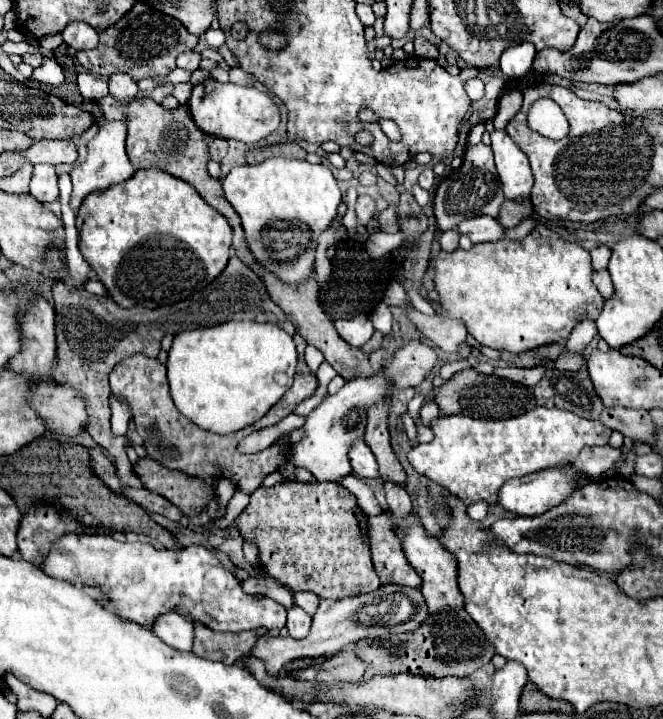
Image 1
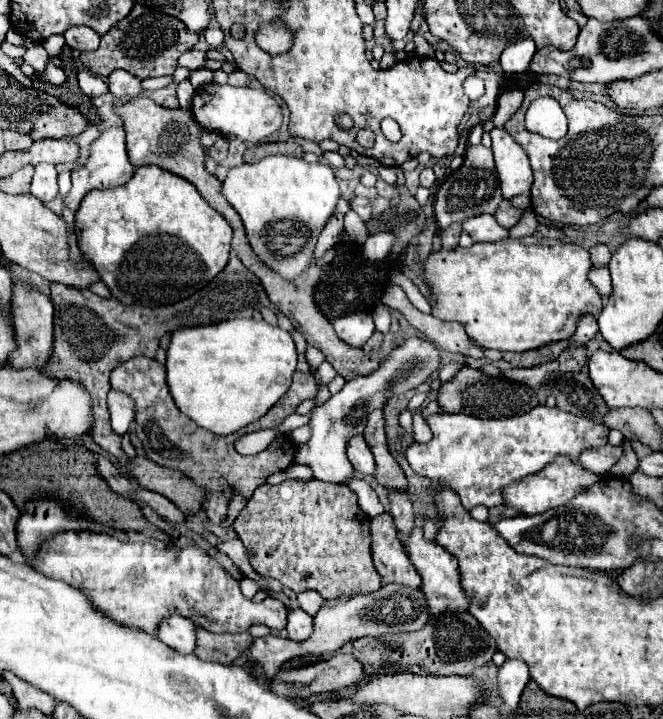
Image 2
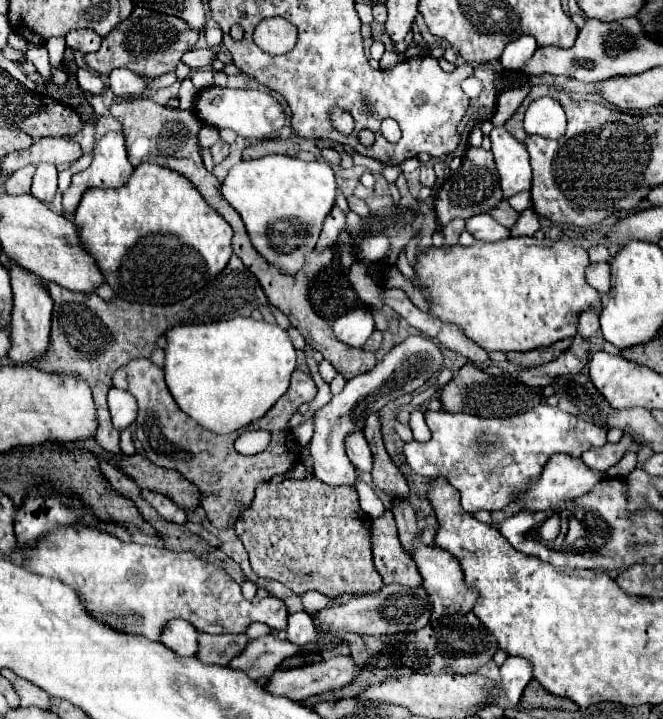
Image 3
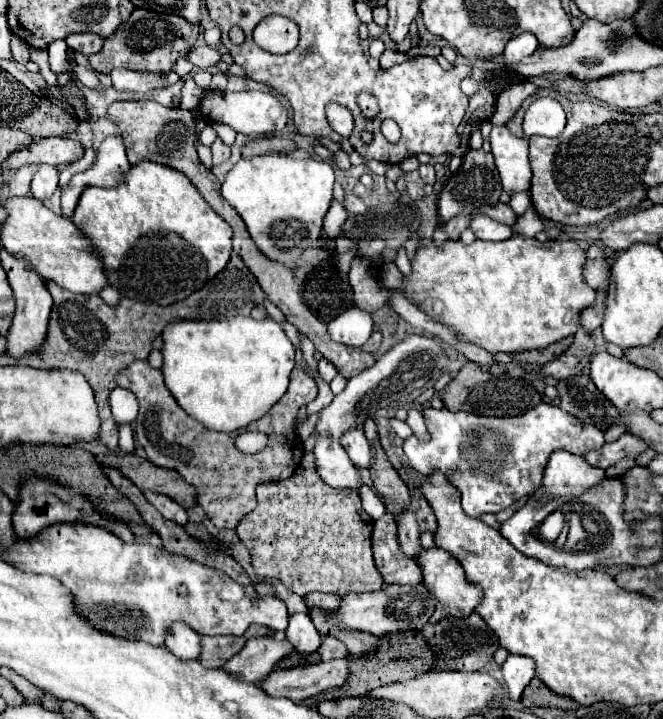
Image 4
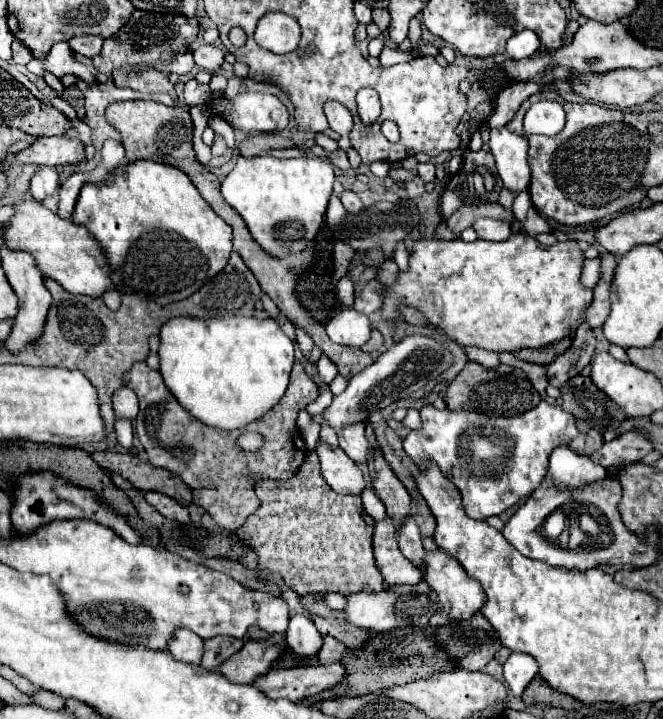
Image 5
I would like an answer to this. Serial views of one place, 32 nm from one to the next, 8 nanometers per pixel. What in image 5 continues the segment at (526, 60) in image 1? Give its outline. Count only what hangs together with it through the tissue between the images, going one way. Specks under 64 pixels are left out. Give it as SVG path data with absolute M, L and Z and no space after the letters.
M522 30L512 36L506 44L506 52L510 60L522 60L536 54L540 48L540 38L532 30Z

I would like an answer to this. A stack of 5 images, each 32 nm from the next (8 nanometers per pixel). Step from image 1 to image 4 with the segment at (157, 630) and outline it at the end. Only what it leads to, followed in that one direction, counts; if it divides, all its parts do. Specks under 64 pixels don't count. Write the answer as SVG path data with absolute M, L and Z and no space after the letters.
M174 624L166 636L166 648L180 660L200 660L200 636L186 624Z

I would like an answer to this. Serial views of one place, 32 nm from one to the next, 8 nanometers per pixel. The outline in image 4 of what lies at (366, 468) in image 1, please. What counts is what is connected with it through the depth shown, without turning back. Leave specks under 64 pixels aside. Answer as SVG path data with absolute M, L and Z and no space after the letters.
M350 428L342 434L340 444L344 446L344 450L348 452L350 460L358 466L358 468L368 468L370 466L370 446L368 440L364 436L362 428Z

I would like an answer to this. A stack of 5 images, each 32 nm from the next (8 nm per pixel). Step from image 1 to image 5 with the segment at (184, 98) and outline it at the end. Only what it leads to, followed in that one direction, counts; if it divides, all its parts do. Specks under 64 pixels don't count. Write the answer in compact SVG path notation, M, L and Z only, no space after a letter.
M194 78L186 82L184 86L184 102L186 106L198 106L198 104L204 104L208 102L212 96L212 90L208 84L198 84Z

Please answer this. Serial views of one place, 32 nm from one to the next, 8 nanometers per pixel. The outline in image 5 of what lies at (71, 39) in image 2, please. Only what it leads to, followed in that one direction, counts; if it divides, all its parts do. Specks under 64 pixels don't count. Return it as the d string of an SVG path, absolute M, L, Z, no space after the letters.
M74 36L68 44L74 52L78 52L86 58L94 58L102 50L102 38L100 36L82 36L82 38Z

